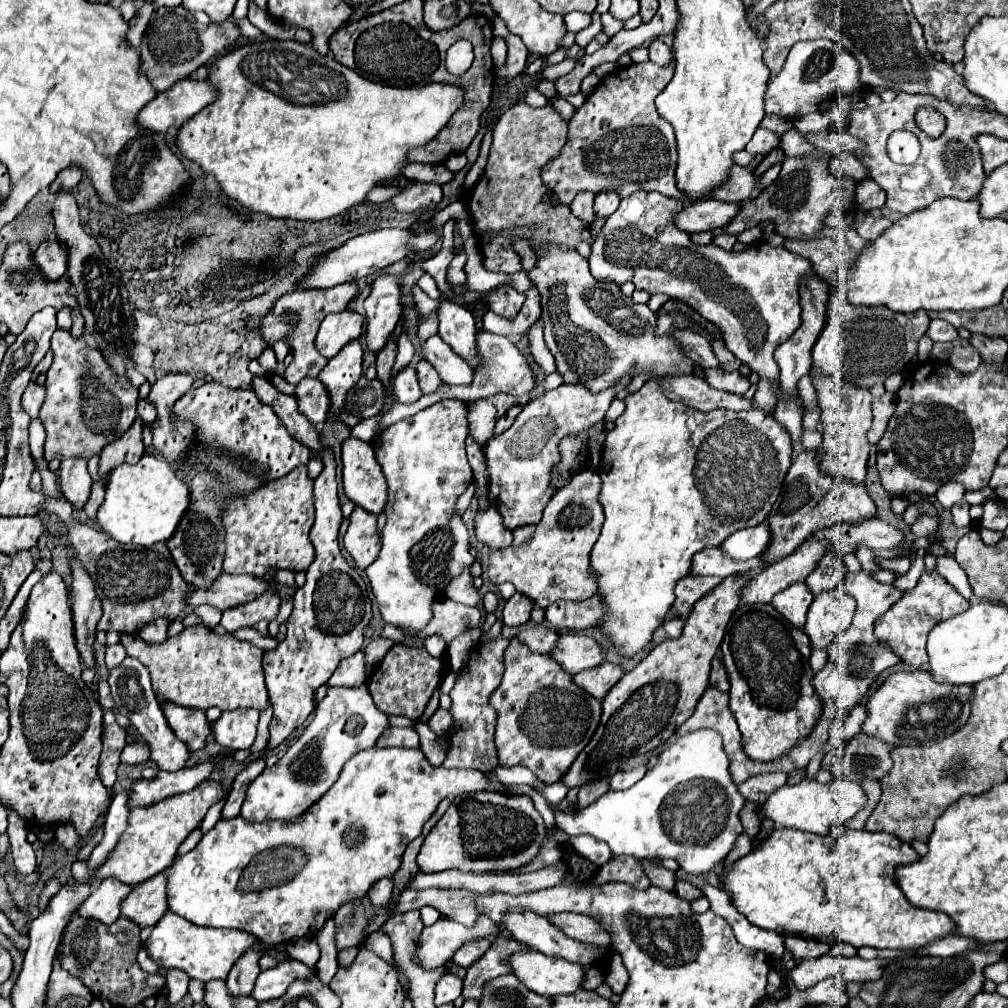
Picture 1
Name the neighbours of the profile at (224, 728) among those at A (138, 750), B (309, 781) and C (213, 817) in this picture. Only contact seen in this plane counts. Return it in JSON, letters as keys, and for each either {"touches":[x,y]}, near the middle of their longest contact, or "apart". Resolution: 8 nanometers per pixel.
{"A":"apart","B":"apart","C":"apart"}

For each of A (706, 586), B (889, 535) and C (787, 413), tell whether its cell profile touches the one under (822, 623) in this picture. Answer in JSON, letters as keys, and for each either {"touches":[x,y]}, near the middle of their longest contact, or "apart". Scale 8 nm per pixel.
{"A":"apart","B":"apart","C":"apart"}

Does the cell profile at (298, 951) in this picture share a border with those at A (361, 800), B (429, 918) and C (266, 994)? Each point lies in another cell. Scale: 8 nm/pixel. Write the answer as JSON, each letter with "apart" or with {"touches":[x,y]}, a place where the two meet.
{"A":{"touches":[299,938]},"B":"apart","C":{"touches":[301,962]}}

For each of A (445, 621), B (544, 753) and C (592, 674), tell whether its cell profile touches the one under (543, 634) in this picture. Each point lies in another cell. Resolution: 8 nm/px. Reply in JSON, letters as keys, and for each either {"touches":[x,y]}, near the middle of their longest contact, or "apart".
{"A":"apart","B":{"touches":[529,647]},"C":"apart"}

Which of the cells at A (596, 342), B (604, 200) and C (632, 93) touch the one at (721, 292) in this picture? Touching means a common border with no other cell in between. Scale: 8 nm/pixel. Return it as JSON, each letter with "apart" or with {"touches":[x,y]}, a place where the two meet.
{"A":{"touches":[600,279]},"B":{"touches":[615,209]},"C":{"touches":[657,192]}}

